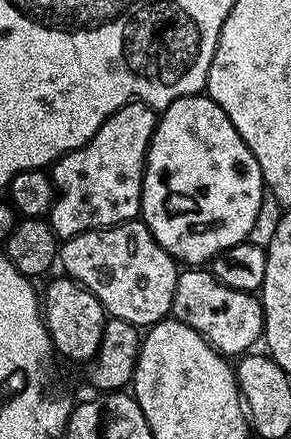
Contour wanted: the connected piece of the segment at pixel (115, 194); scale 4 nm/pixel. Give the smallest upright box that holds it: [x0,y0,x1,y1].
[50,101,158,240]

